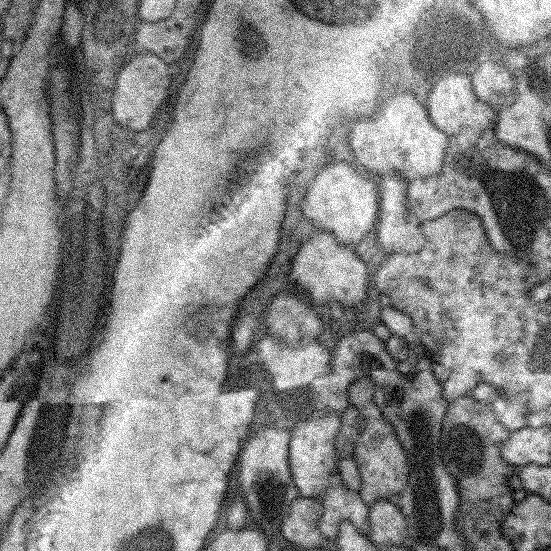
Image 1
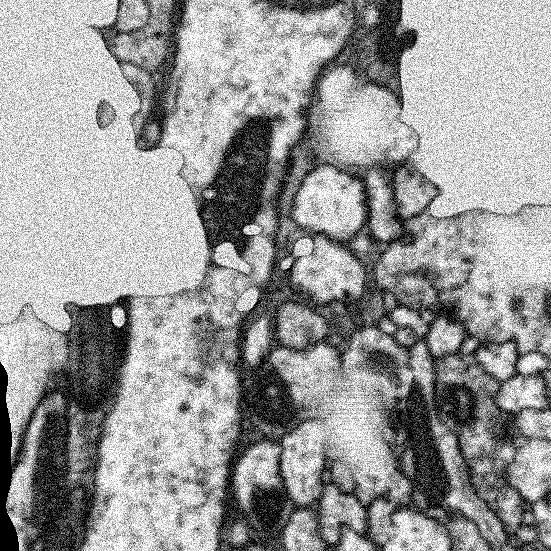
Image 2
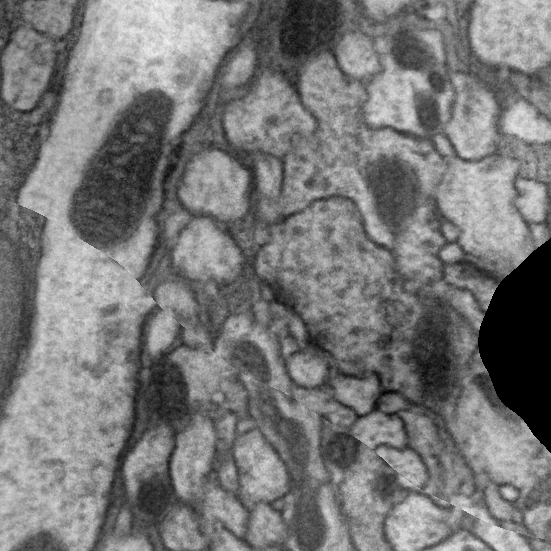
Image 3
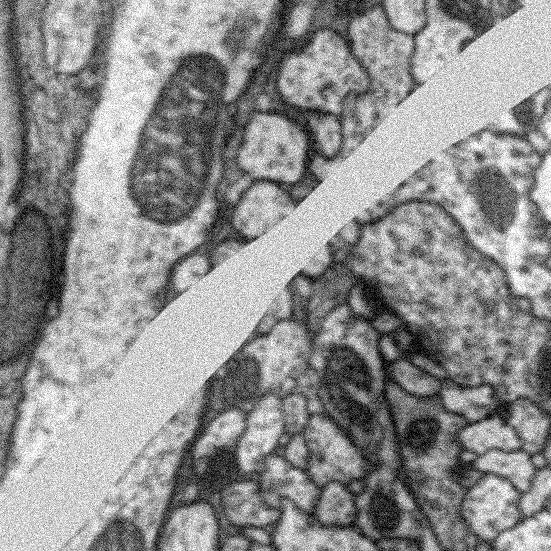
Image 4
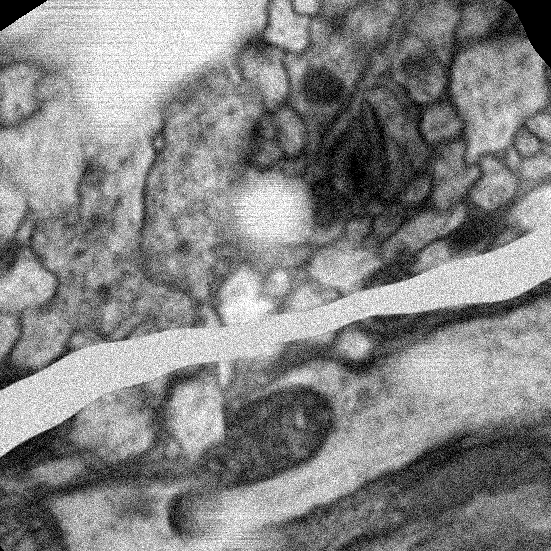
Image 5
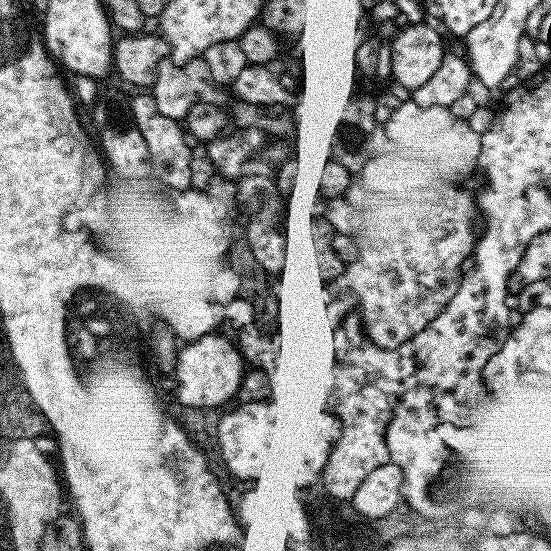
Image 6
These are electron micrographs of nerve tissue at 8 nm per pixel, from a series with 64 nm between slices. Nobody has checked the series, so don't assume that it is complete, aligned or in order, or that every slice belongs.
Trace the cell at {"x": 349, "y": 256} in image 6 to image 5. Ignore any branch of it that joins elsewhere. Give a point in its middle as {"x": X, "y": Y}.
{"x": 250, "y": 176}

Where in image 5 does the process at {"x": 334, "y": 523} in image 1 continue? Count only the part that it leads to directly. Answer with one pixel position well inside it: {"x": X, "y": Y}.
{"x": 452, "y": 179}

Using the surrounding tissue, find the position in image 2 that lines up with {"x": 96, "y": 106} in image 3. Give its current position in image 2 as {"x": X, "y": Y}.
{"x": 199, "y": 132}

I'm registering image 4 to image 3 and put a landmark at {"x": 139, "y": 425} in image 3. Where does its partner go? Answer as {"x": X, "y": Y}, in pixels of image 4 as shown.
{"x": 211, "y": 415}

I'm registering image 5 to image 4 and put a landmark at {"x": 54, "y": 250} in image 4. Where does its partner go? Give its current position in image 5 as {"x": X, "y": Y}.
{"x": 409, "y": 476}

